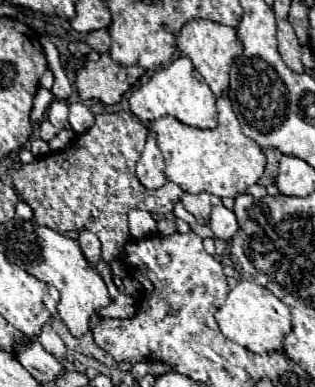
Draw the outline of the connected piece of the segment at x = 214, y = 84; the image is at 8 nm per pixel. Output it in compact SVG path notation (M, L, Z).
M192 20L178 34L178 50L192 60L194 68L206 80L210 90L216 96L222 96L222 92L226 92L226 88L228 88L230 64L232 64L234 56L238 56L238 52L242 52L242 46L238 44L234 28L222 26L222 24L216 24L210 20Z

